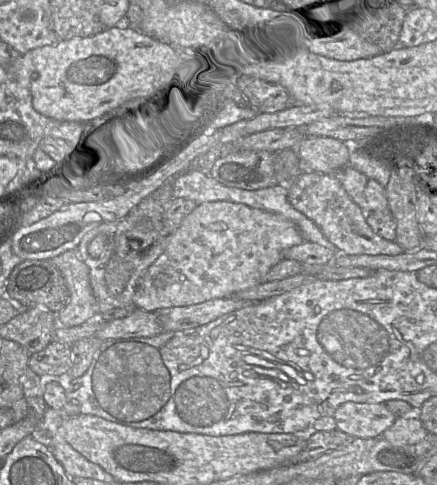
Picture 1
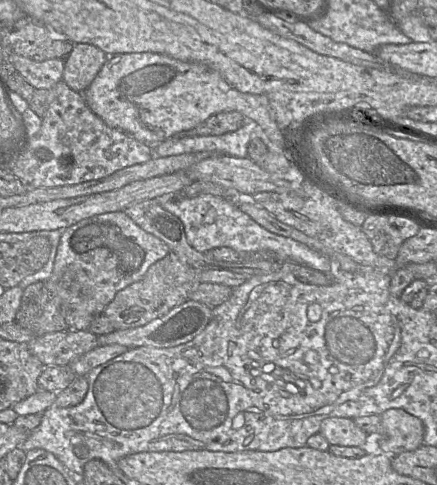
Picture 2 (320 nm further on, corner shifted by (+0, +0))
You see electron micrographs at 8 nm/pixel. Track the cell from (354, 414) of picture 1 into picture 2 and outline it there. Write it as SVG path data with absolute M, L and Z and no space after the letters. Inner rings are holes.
M344 417L326 418L321 423L320 433L330 445L363 447L368 434L359 428L354 419Z

